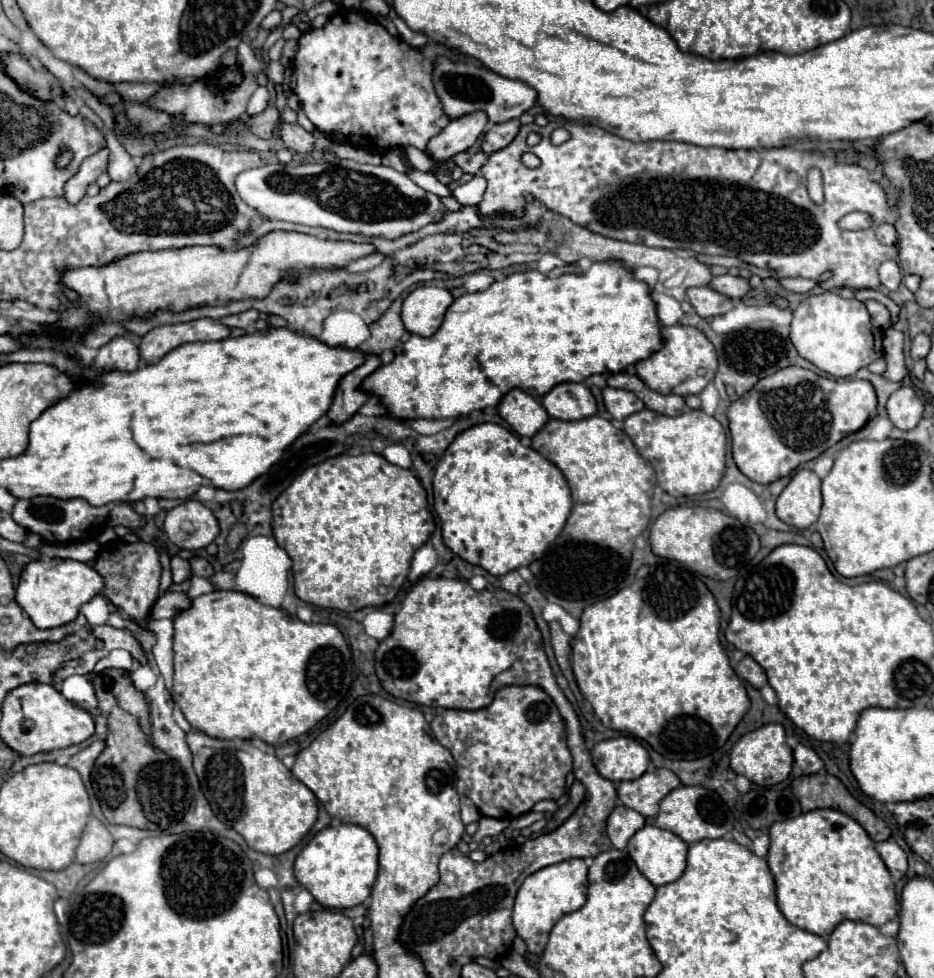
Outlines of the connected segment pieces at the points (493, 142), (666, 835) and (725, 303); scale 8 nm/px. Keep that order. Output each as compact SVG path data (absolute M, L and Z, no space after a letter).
M510 119L506 123L488 127L488 131L486 131L484 139L482 139L482 151L484 153L494 153L494 151L504 149L506 145L512 143L514 135L518 135L518 129L520 129L518 119Z
M656 825L642 827L628 843L636 867L658 887L676 881L686 869L688 843Z
M688 287L686 295L688 295L690 305L696 309L696 313L704 319L724 315L726 311L730 311L734 307L732 299L726 299L724 295L718 295L710 287Z

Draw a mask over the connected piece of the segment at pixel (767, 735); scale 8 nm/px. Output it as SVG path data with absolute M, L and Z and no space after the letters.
M768 723L756 731L746 733L740 737L740 741L732 747L730 753L730 767L734 773L748 777L752 783L760 787L770 787L780 781L784 781L792 771L792 749L786 745L786 733L784 727L778 723Z

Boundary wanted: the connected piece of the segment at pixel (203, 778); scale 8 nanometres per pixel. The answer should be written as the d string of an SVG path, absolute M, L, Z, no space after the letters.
M188 731L186 743L194 755L194 771L202 793L214 815L238 831L250 849L266 855L286 853L296 847L316 823L316 795L300 783L276 755L264 753L240 739L224 741L198 731Z

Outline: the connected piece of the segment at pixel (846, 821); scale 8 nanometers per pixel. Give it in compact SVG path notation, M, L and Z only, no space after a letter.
M814 809L814 811L808 811L808 813L802 813L794 819L786 819L786 821L778 821L770 827L770 851L768 851L768 867L774 875L774 883L776 883L776 903L782 911L782 915L796 927L804 929L804 931L810 931L814 935L820 935L820 937L826 937L830 935L838 923L850 919L850 921L862 921L862 923L870 923L870 925L884 925L888 921L892 921L896 915L898 915L898 899L896 899L896 889L894 889L894 883L890 879L890 873L882 861L882 857L878 855L878 851L874 849L874 841L868 837L868 833L848 815L844 815L842 811L836 811L836 809Z

